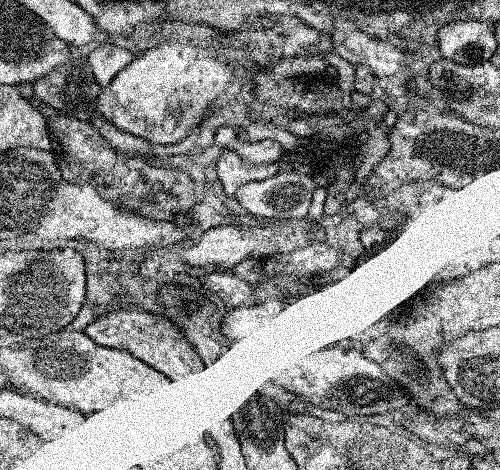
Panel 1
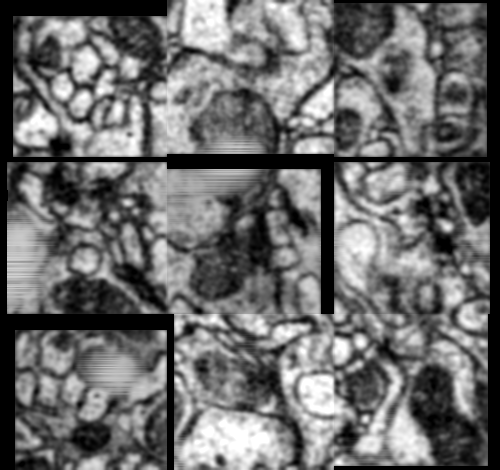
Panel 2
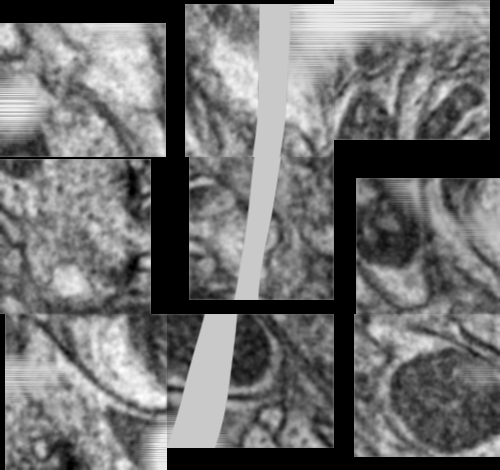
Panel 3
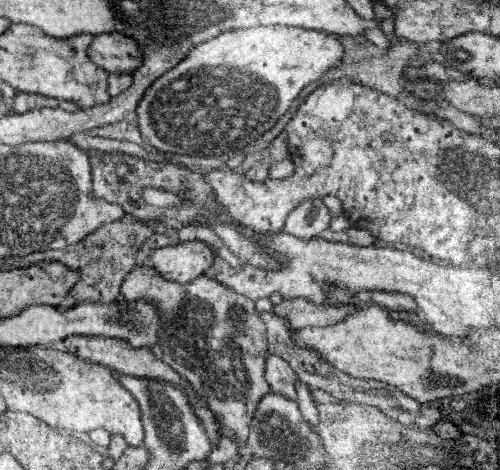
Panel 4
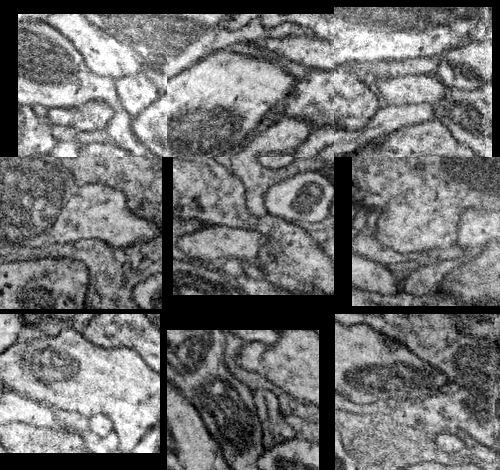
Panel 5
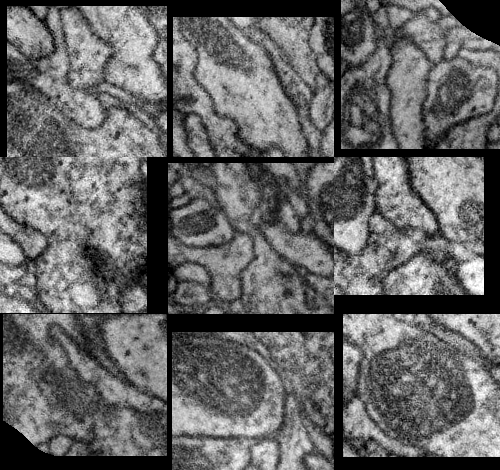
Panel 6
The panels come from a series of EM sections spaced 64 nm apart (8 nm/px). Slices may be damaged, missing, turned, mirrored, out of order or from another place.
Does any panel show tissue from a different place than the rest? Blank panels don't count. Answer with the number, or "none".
2

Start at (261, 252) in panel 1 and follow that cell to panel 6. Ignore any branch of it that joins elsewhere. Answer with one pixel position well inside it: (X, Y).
(313, 253)

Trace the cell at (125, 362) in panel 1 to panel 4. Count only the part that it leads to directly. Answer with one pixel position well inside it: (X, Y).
(66, 393)

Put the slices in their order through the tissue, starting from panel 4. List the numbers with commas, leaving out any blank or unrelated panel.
4, 3, 6, 5, 1

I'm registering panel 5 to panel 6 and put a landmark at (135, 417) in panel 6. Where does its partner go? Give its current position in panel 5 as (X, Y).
(223, 21)

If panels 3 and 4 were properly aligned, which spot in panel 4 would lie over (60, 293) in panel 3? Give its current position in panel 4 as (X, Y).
(334, 87)

